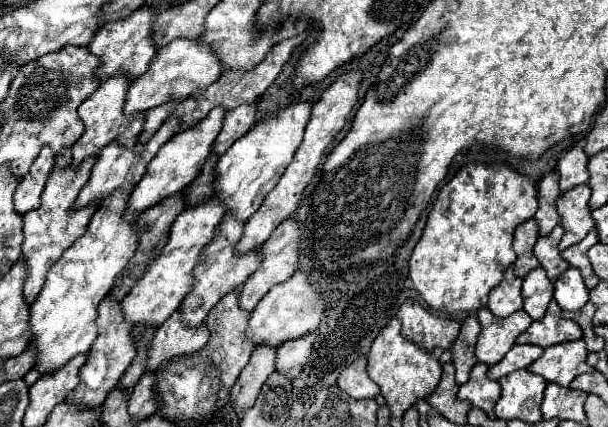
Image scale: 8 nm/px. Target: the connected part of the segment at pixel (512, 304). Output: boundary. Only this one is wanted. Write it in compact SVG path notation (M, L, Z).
M509 268L505 272L505 278L503 282L491 290L489 294L489 302L487 302L487 308L499 316L499 318L505 318L517 310L523 308L523 300L521 300L521 278L515 276L513 268Z

